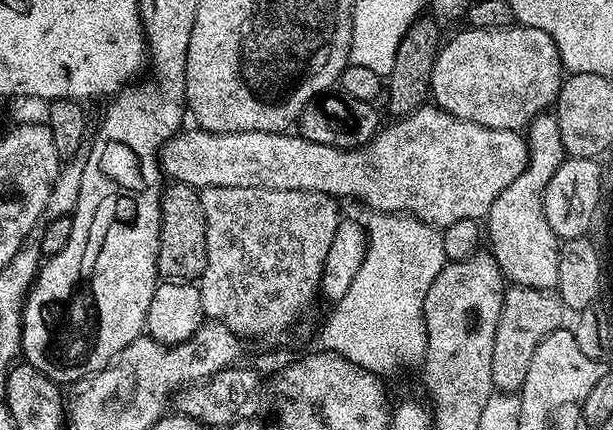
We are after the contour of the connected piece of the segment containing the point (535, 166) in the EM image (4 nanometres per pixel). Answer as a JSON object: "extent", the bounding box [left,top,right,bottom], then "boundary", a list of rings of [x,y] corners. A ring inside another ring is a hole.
{"extent":[485,110,567,290],"boundary":[[[548,110],[534,116],[525,129],[525,139],[527,141],[527,165],[501,194],[493,202],[493,206],[485,217],[485,240],[489,245],[489,251],[497,266],[503,271],[504,277],[512,285],[520,284],[530,288],[545,288],[548,290],[555,288],[557,282],[557,262],[559,261],[559,246],[561,240],[555,236],[550,229],[549,221],[545,216],[545,206],[543,205],[543,195],[549,180],[558,172],[563,160],[567,156],[565,146],[561,146],[561,130],[557,126],[557,118],[554,111]]]}

